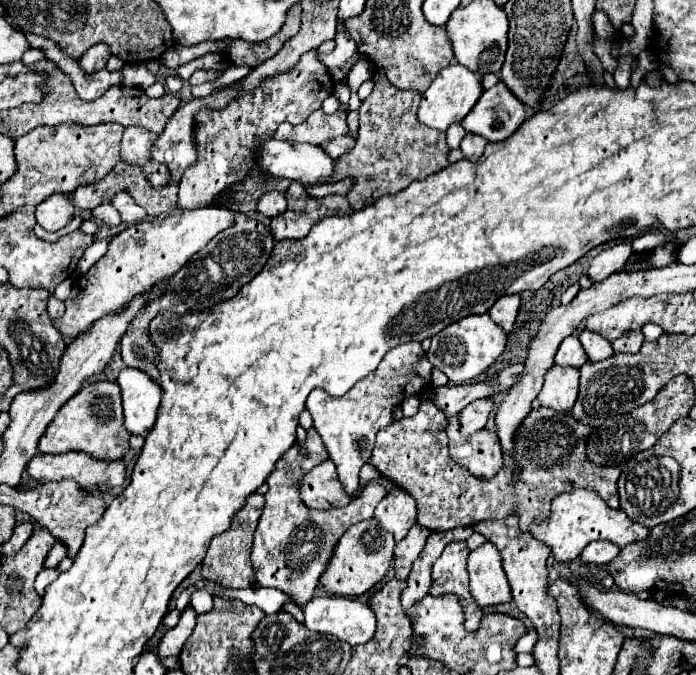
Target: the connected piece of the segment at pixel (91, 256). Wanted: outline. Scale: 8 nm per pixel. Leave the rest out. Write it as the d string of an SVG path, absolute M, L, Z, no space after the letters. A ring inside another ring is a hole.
M112 234L112 236L108 236L108 238L96 240L94 244L90 244L90 246L86 248L84 256L82 256L82 258L80 258L80 262L78 262L78 272L80 272L80 274L88 272L88 270L90 270L90 266L92 266L92 264L96 264L96 262L98 262L106 252L108 252L108 244L112 242L112 238L114 238L114 234Z

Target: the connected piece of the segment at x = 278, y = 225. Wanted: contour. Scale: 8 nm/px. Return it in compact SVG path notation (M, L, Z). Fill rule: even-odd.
M292 184L286 192L288 210L276 218L272 218L270 230L276 240L286 238L304 238L310 228L326 216L332 214L352 214L352 208L346 196L326 196L326 198L310 198L302 184Z

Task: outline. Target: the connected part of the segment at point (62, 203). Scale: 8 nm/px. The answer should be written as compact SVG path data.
M52 194L46 202L36 206L36 222L46 232L62 230L74 218L74 204L66 194Z

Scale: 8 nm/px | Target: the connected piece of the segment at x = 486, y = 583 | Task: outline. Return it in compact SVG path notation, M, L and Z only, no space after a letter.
M486 542L470 552L468 572L470 572L470 594L474 596L480 608L512 600L510 586L500 562L500 552L494 548L494 544Z

